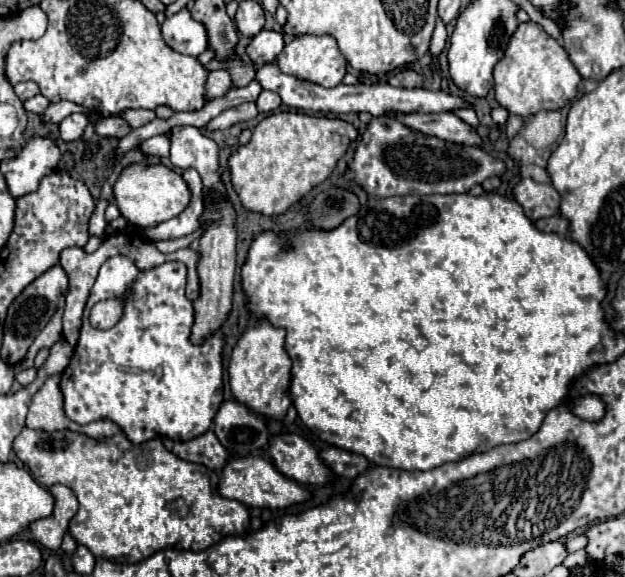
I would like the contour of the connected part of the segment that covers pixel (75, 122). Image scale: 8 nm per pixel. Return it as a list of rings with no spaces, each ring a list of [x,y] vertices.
[[[71,113],[71,115],[67,115],[67,117],[59,123],[59,135],[61,135],[61,139],[63,139],[65,143],[71,143],[71,141],[81,139],[87,123],[89,123],[89,119],[87,119],[87,115],[83,115],[83,113]]]

